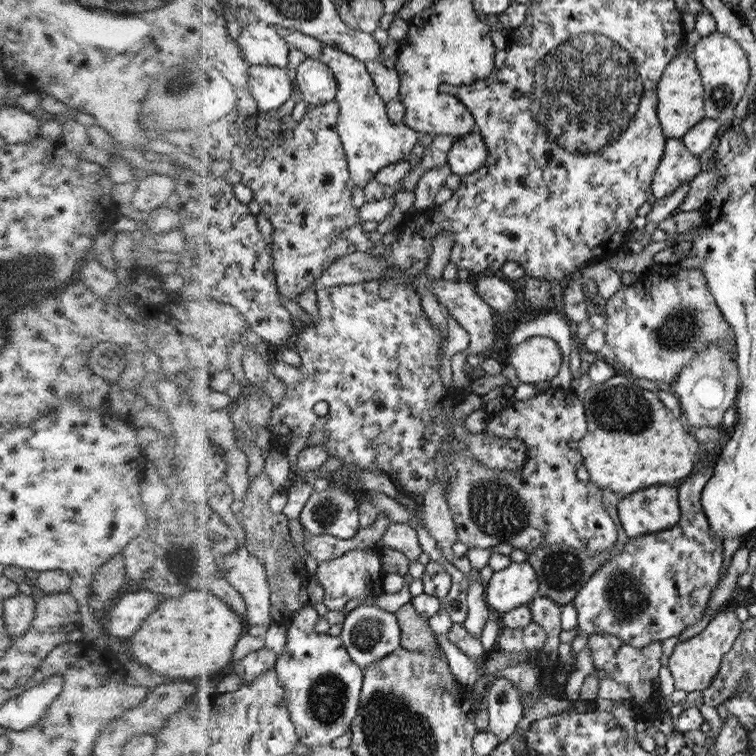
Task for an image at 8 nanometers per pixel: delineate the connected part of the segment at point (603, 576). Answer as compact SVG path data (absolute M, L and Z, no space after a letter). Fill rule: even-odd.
M712 466L704 472L693 474L678 485L681 520L665 531L632 537L622 547L622 552L606 559L574 597L573 605L578 613L580 631L594 634L610 634L620 637L633 648L645 648L654 641L678 637L692 624L700 621L704 606L712 588L720 578L722 568L722 543L713 532L708 515L702 505L702 492L712 478Z

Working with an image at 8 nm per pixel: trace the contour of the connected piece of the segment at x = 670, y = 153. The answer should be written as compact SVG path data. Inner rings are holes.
M670 139L665 144L664 158L653 177L653 195L657 199L667 198L700 172L699 157L690 153L682 140Z

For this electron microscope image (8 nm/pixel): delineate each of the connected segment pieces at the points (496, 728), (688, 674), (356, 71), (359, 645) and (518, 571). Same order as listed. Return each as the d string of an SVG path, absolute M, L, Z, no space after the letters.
M492 677L484 700L488 704L486 730L498 736L501 742L508 740L525 713L519 690L508 679Z
M719 612L700 634L676 644L667 664L674 678L675 689L694 692L709 688L717 677L716 672L721 670L720 662L733 650L742 631L743 624L735 612Z
M326 44L320 60L330 65L338 79L340 90L337 101L341 104L338 130L349 154L356 188L364 190L370 178L377 177L384 168L406 161L412 150L418 146L418 140L422 135L406 125L405 121L400 125L394 124L389 115L389 105L381 95L377 81L365 61L352 56L345 49L338 48L336 44Z
M365 602L356 605L346 612L347 619L343 624L343 633L346 649L349 650L353 659L366 669L371 664L381 662L388 655L393 655L402 648L403 631L397 614L392 614L380 606Z
M529 562L509 564L495 572L485 588L485 601L498 615L528 605L539 589L536 571Z

